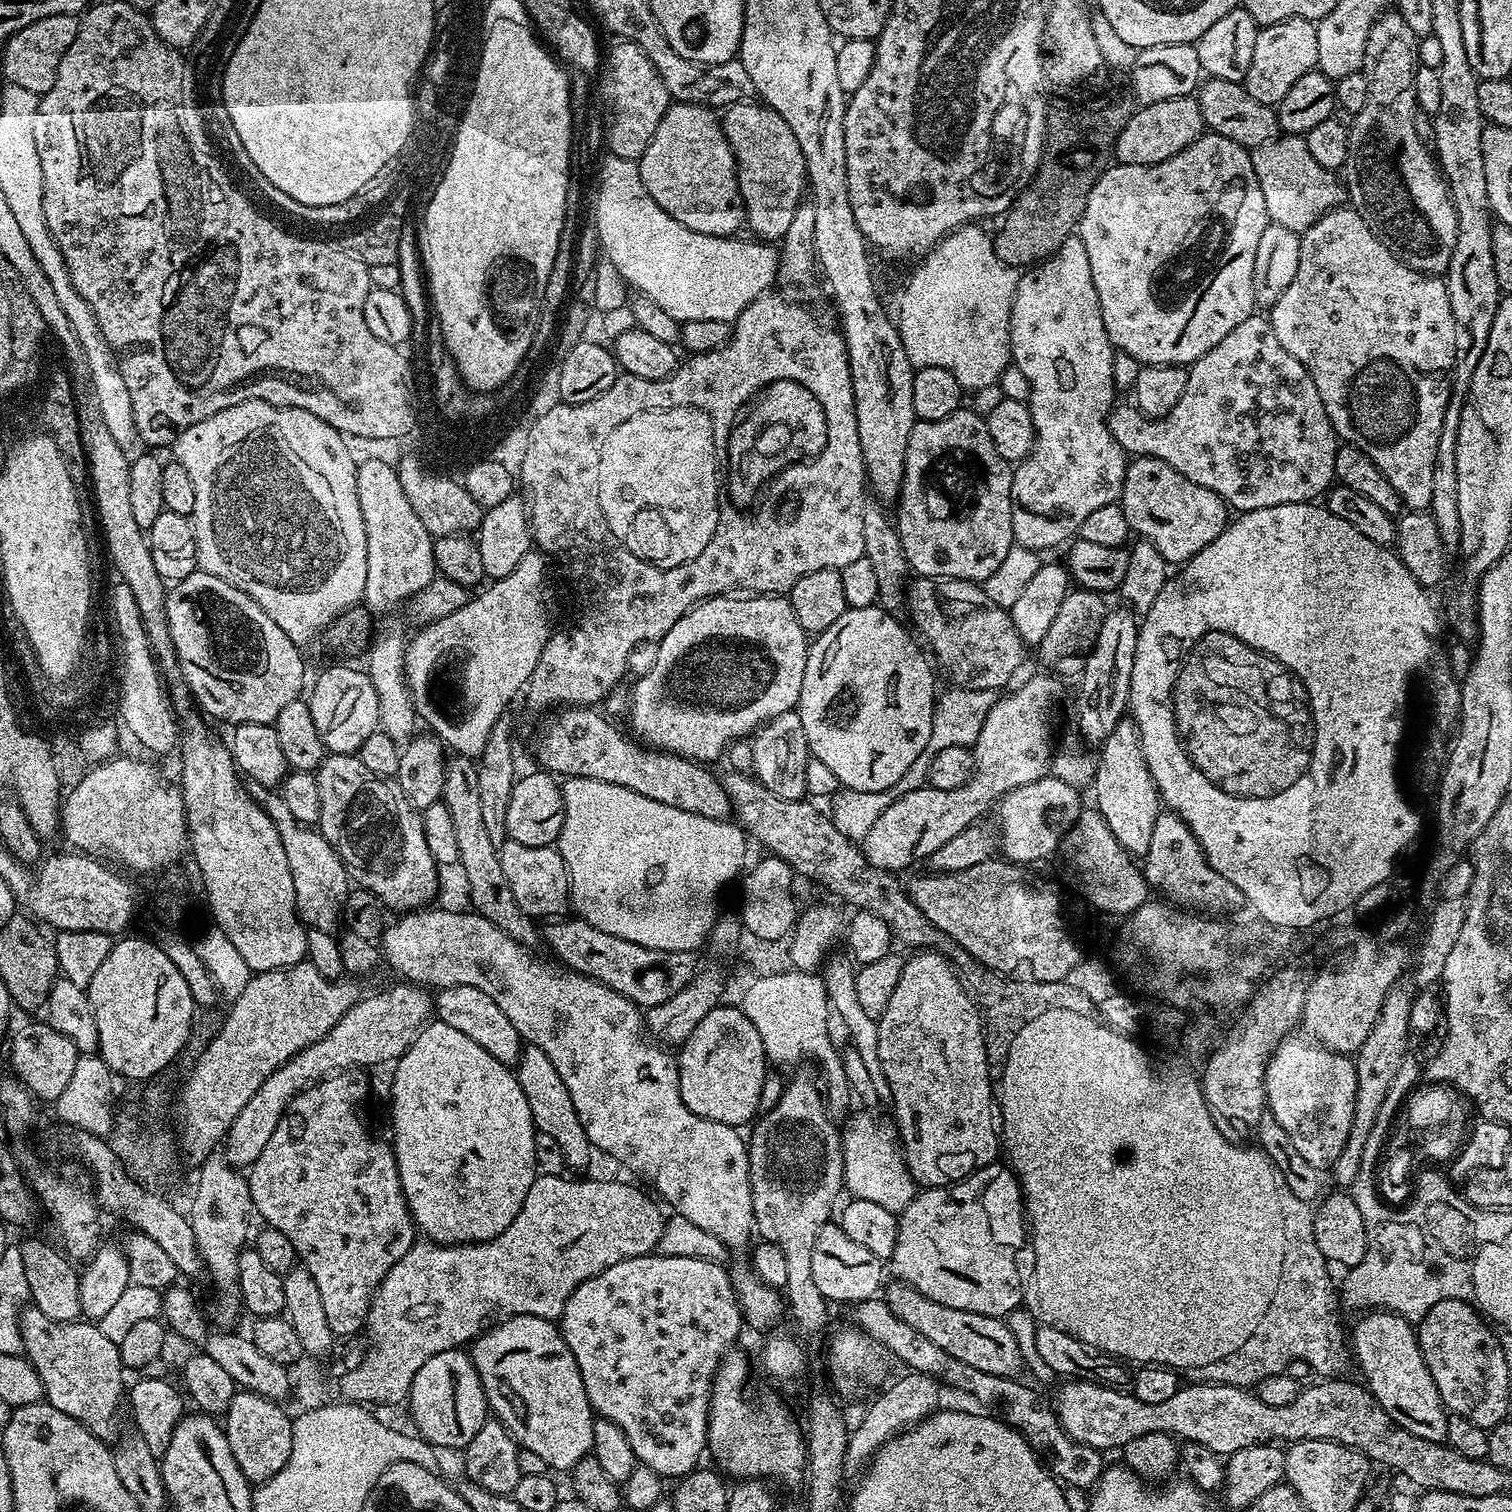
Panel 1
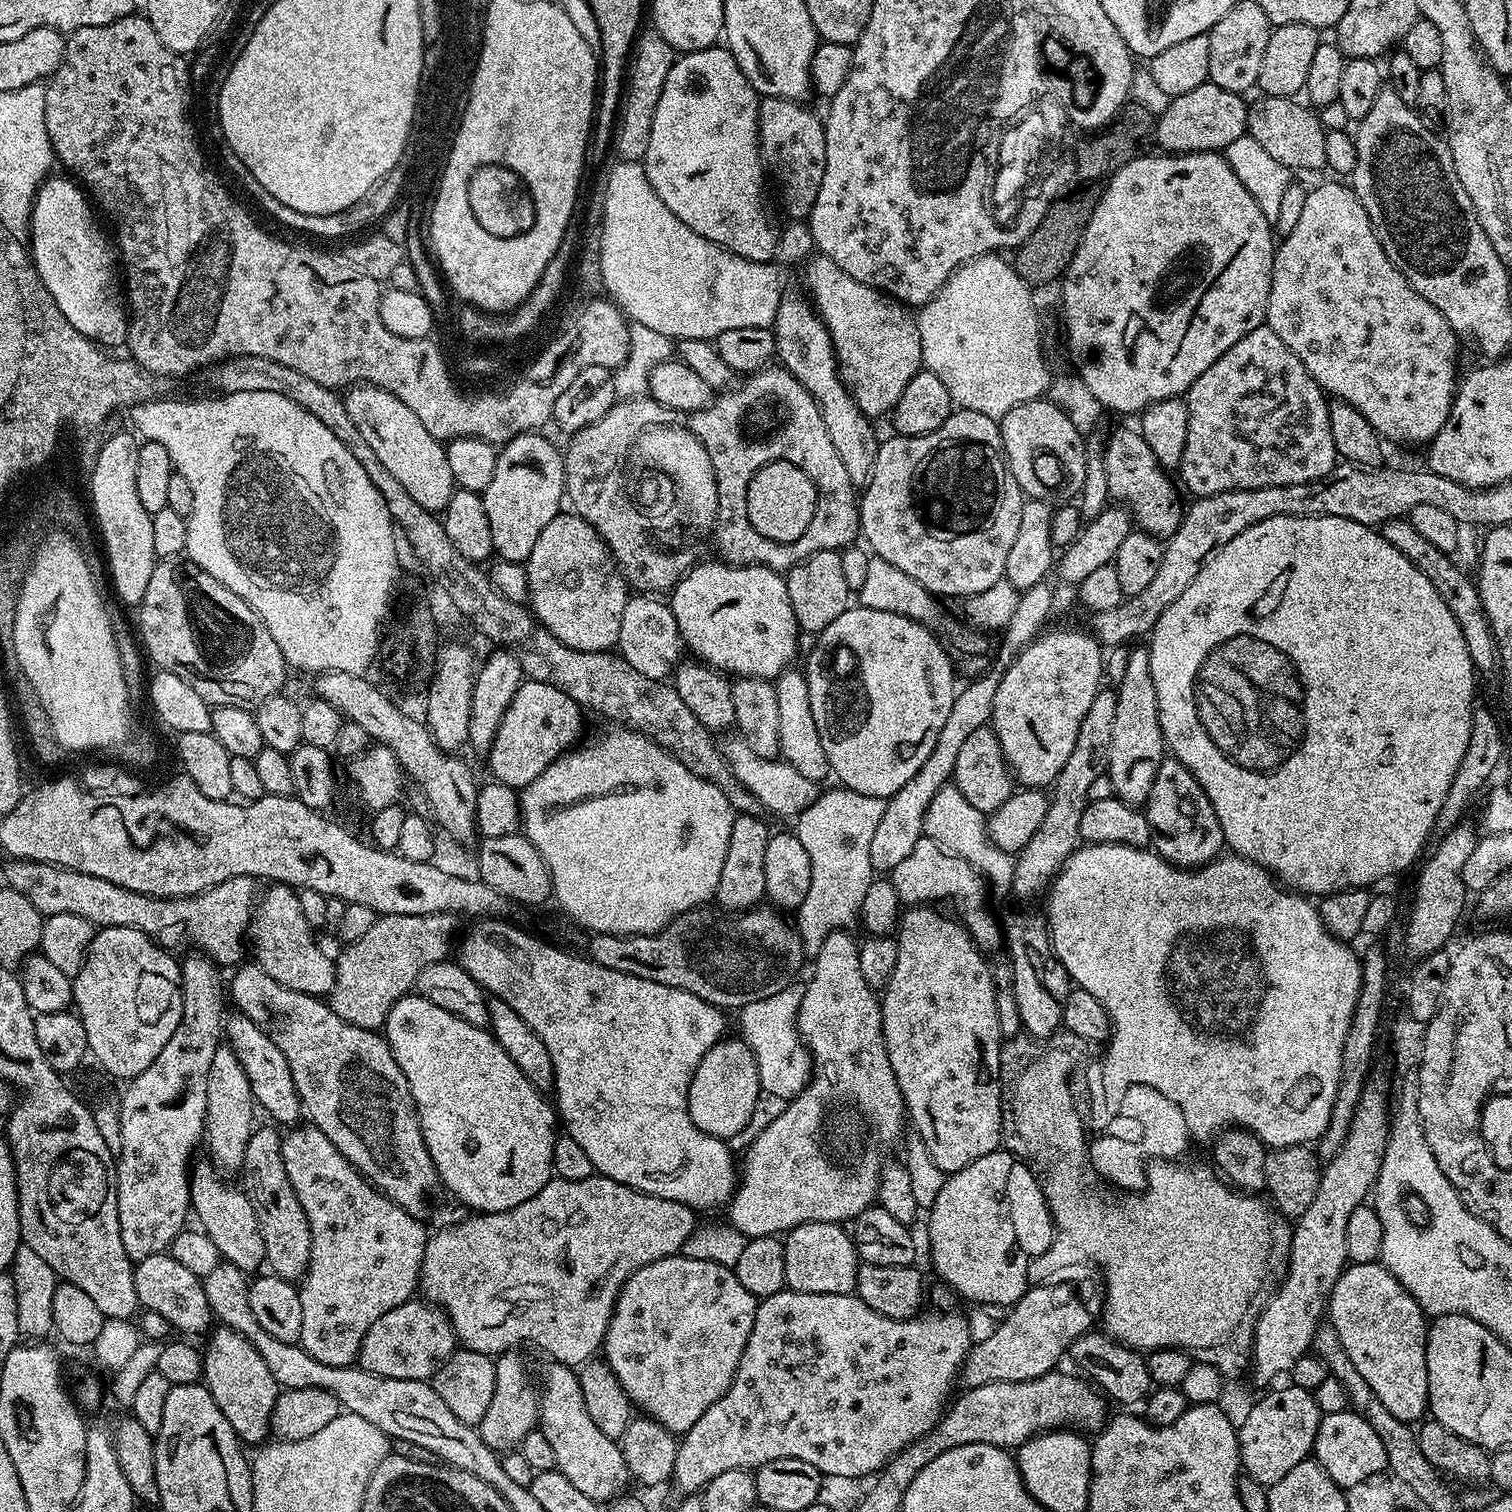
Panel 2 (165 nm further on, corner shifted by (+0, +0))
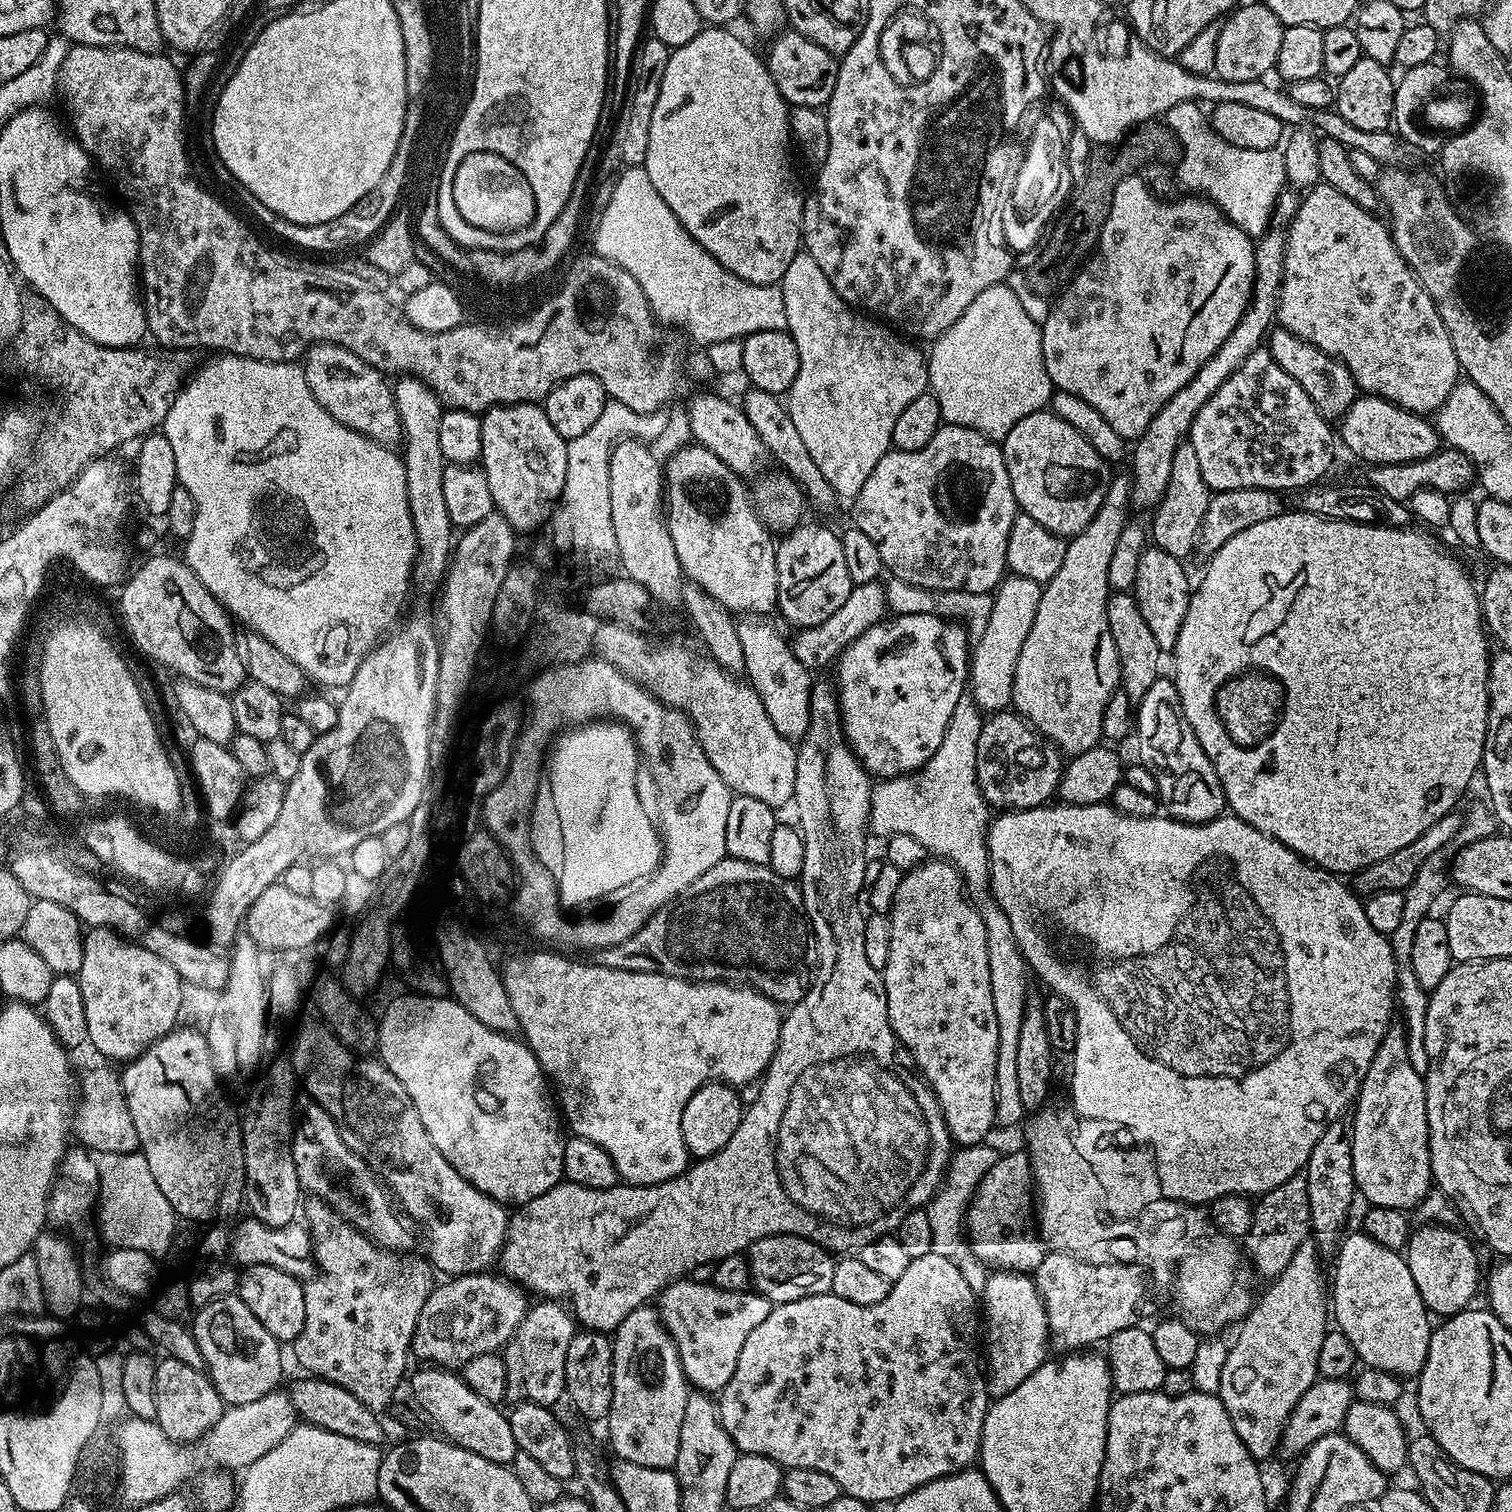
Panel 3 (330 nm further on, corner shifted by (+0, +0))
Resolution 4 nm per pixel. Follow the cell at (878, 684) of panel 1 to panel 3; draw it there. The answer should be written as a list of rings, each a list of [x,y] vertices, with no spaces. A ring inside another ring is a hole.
[[[906,614],[893,615],[870,626],[870,630],[840,653],[835,665],[840,723],[850,751],[869,774],[876,778],[889,778],[915,773],[927,764],[938,746],[942,746],[946,726],[950,726],[950,714],[954,714],[954,706],[958,706],[958,698],[962,695],[960,660],[953,655],[955,652],[967,653],[969,648],[970,637],[963,624],[943,624],[935,616]]]

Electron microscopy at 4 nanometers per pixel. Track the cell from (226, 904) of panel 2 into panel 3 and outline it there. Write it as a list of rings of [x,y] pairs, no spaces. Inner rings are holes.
[[[277,882],[267,884],[262,894],[254,898],[247,915],[243,917],[242,924],[246,929],[246,935],[254,938],[254,942],[262,950],[308,948],[311,944],[319,945],[333,931],[335,910],[331,903],[324,903],[298,890],[289,890],[284,883]]]

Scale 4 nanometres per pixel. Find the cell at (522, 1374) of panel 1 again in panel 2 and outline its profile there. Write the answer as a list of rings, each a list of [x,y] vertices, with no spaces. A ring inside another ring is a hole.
[[[552,1362],[549,1365],[544,1372],[544,1388],[542,1384],[542,1391],[539,1393],[540,1423],[538,1430],[542,1434],[546,1434],[550,1446],[554,1449],[555,1471],[566,1474],[566,1478],[570,1478],[570,1482],[574,1482],[574,1486],[578,1486],[578,1490],[582,1490],[582,1494],[586,1494],[586,1498],[597,1502],[611,1502],[627,1489],[624,1488],[627,1484],[630,1484],[626,1458],[622,1454],[619,1443],[606,1438],[606,1434],[602,1434],[602,1430],[598,1430],[598,1426],[594,1426],[594,1422],[590,1419],[590,1413],[586,1411],[586,1402],[582,1402],[579,1375],[564,1364]]]

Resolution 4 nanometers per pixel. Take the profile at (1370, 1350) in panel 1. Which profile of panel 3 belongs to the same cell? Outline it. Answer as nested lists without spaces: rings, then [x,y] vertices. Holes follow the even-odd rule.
[[[1362,1230],[1349,1231],[1335,1253],[1336,1273],[1330,1276],[1330,1312],[1335,1327],[1354,1346],[1361,1365],[1386,1370],[1391,1376],[1419,1377],[1432,1337],[1433,1321],[1414,1284],[1410,1266],[1400,1252],[1378,1246]]]

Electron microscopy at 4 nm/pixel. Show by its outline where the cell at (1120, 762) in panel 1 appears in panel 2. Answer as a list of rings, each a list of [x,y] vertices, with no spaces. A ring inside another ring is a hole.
[[[1147,647],[1131,649],[1122,682],[1115,685],[1114,691],[1118,711],[1114,713],[1107,774],[1113,783],[1116,799],[1125,800],[1133,806],[1144,806],[1157,777],[1159,764],[1166,757],[1164,735],[1158,722],[1158,694],[1154,694]]]

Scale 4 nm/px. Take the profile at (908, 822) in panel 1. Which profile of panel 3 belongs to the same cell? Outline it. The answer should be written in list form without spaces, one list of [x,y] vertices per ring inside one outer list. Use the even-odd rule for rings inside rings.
[[[1113,475],[1112,484],[1106,490],[1106,498],[1098,508],[1098,514],[1077,536],[1067,541],[1066,558],[1058,566],[1058,574],[1043,585],[1038,614],[1034,614],[1034,626],[1026,634],[1022,654],[1018,654],[1018,666],[1014,670],[1011,707],[1023,716],[1050,744],[1056,745],[1065,757],[1071,758],[1097,747],[1102,740],[1102,714],[1106,702],[1120,688],[1120,659],[1110,634],[1110,622],[1106,618],[1110,589],[1110,554],[1118,543],[1125,524],[1129,523],[1132,502],[1131,475]]]

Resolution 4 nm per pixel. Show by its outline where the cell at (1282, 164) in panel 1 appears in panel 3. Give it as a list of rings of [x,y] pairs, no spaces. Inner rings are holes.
[[[1194,100],[1178,102],[1178,106],[1170,106],[1162,120],[1168,129],[1175,134],[1180,143],[1180,162],[1175,165],[1175,179],[1185,184],[1192,194],[1203,194],[1211,200],[1232,223],[1237,224],[1246,235],[1259,238],[1273,227],[1278,198],[1286,191],[1286,166],[1284,154],[1279,147],[1270,150],[1246,150],[1242,146],[1226,143],[1212,128],[1209,117],[1203,112],[1201,105]]]

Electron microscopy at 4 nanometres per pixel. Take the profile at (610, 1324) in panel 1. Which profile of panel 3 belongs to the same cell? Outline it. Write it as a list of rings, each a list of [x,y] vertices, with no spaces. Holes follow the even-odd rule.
[[[691,1278],[672,1281],[658,1297],[660,1318],[678,1346],[682,1370],[688,1383],[693,1389],[705,1394],[719,1393],[720,1389],[726,1386],[726,1382],[730,1382],[730,1374],[734,1374],[734,1366],[738,1366],[738,1354],[742,1354],[742,1346],[746,1343],[746,1334],[750,1334],[754,1326],[765,1320],[773,1306],[771,1300],[767,1300],[755,1290],[727,1292],[711,1282],[703,1284]]]

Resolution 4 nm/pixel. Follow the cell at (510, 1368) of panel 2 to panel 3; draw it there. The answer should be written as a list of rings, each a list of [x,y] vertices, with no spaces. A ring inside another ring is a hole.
[[[544,1298],[536,1303],[529,1307],[518,1330],[514,1330],[502,1349],[506,1366],[506,1396],[512,1402],[556,1406],[560,1396],[562,1400],[566,1392],[566,1350],[570,1350],[578,1325],[573,1313],[559,1299]]]

